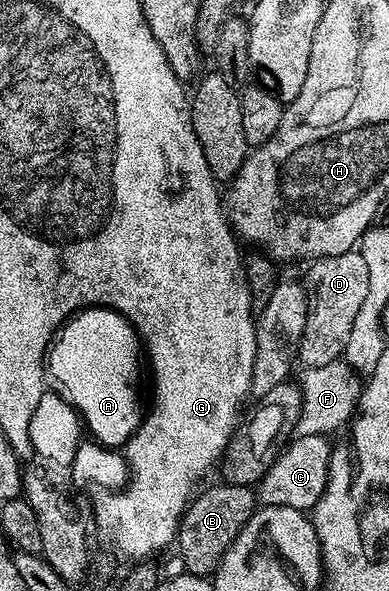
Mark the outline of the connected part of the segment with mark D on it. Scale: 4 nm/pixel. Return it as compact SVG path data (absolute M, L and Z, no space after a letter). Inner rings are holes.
M358 250L334 254L307 265L307 294L310 297L305 332L301 336L298 360L304 368L326 366L343 357L350 330L362 309L369 289L369 269Z

